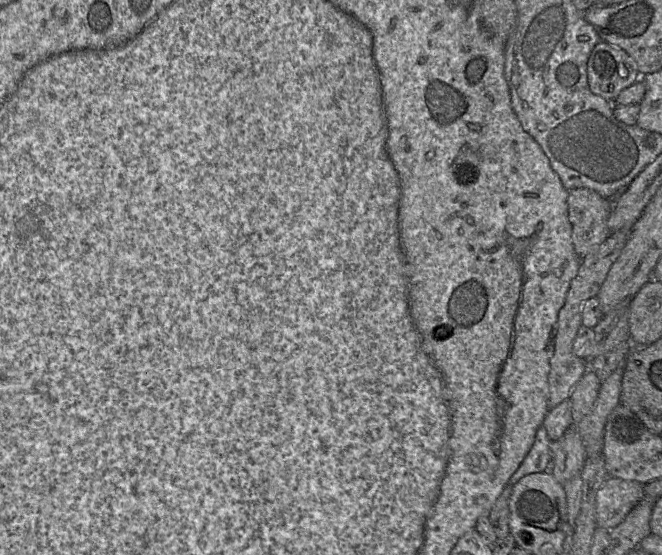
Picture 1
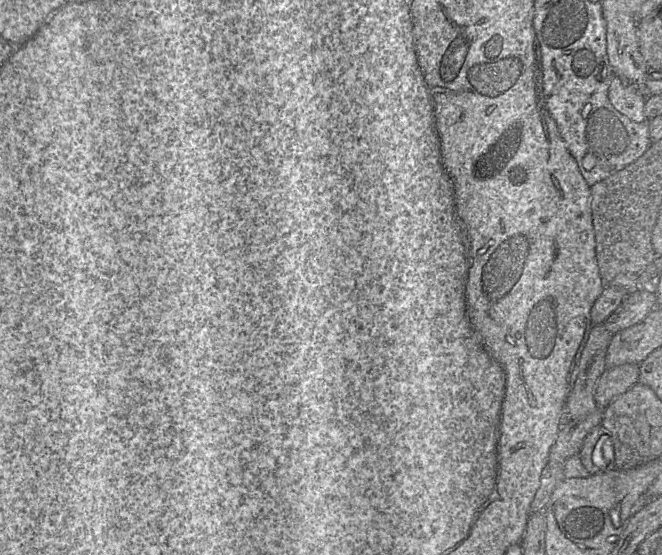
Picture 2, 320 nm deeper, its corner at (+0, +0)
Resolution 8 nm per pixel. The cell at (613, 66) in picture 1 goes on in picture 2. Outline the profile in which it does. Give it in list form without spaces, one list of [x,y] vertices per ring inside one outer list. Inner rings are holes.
[[[614,75],[608,89],[611,105],[620,114],[634,122],[644,122],[644,105],[646,98],[640,93],[636,84]]]

